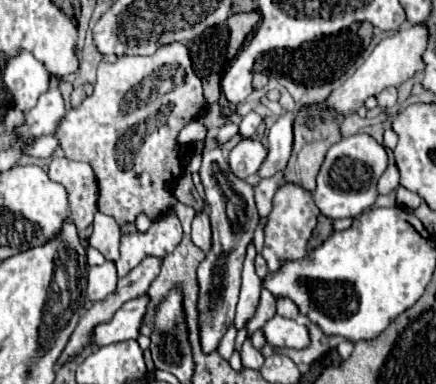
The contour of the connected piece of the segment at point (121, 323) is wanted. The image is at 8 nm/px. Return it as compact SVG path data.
M142 295L142 297L136 297L136 299L128 301L126 305L122 305L116 311L116 315L112 317L112 321L94 327L94 339L92 341L98 347L104 347L104 345L118 343L118 341L138 339L148 303L150 303L150 297Z

